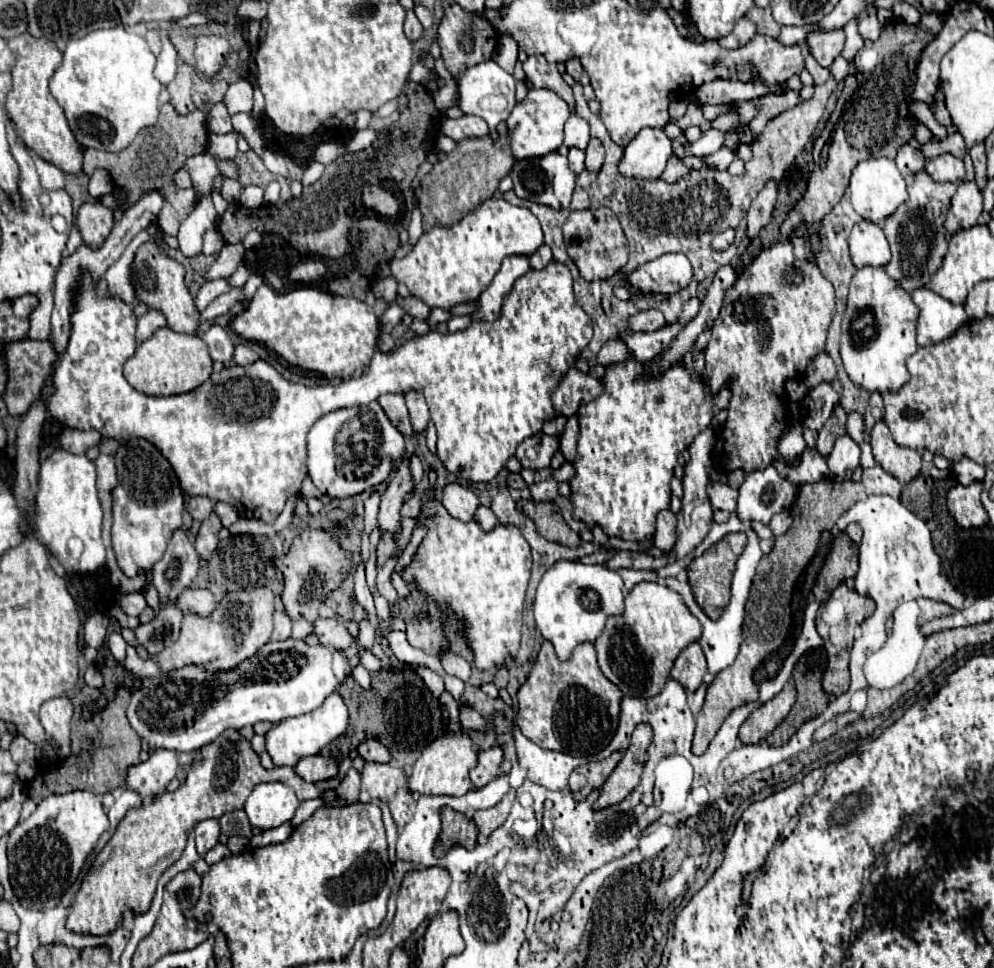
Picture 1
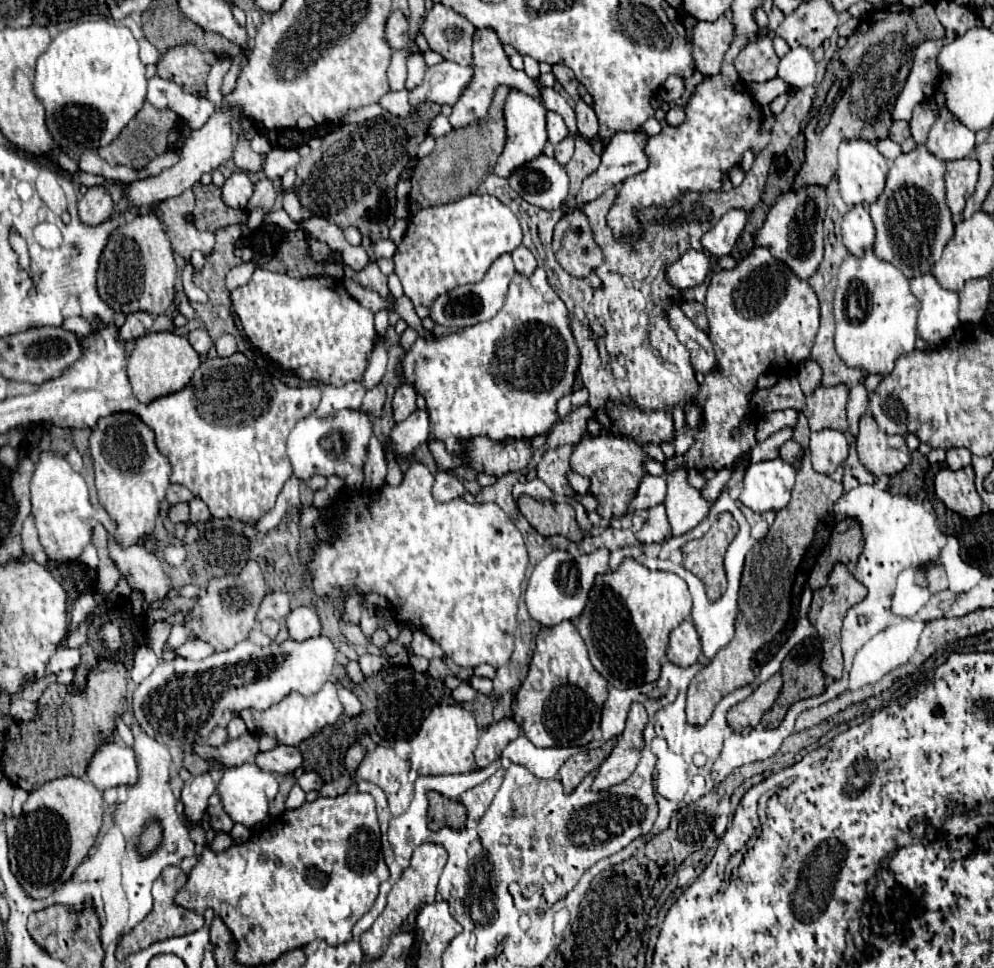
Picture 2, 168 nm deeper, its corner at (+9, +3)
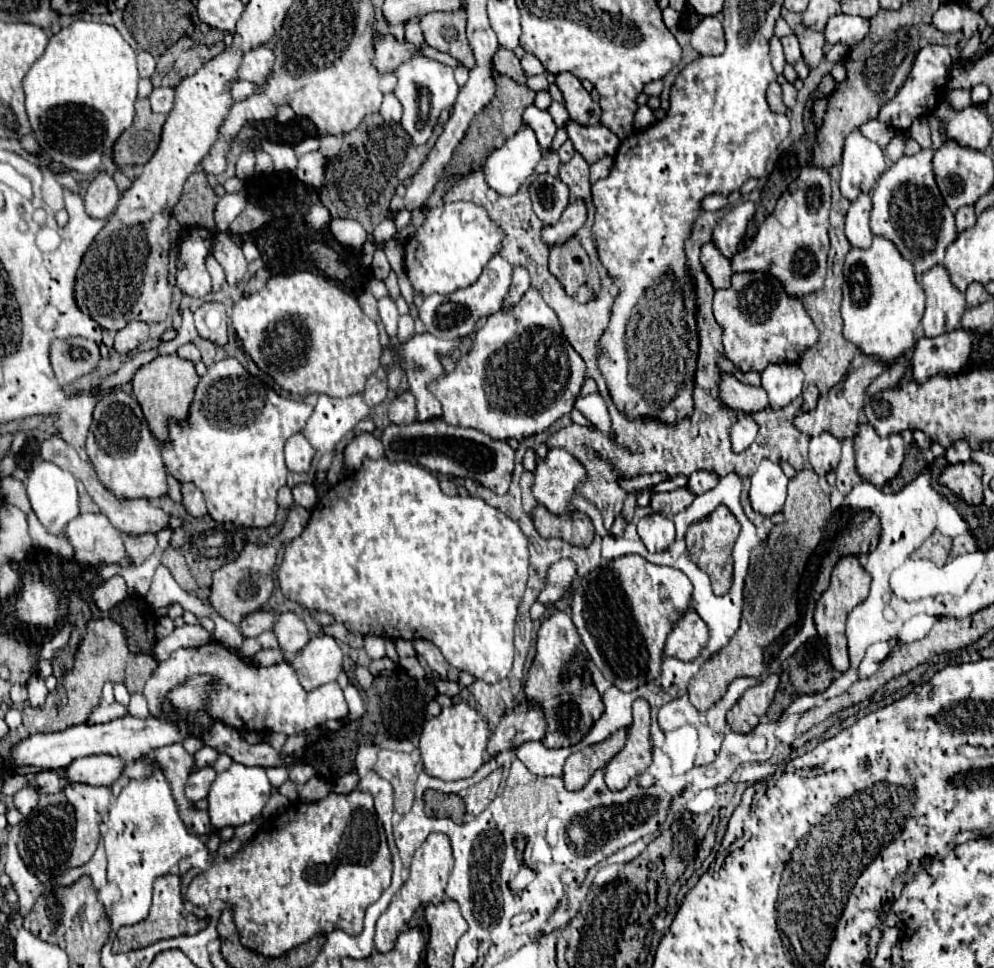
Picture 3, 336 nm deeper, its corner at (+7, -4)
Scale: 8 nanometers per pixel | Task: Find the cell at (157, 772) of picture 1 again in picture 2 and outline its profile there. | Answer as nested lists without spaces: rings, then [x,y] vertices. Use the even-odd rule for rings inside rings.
[[[119,741],[103,745],[91,759],[87,777],[101,791],[119,785],[137,785],[139,767],[135,751]]]

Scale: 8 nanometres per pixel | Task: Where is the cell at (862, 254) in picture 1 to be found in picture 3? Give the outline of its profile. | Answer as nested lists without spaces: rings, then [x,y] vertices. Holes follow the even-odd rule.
[[[861,192],[857,200],[851,202],[851,208],[845,216],[845,234],[851,246],[857,246],[857,248],[871,246],[873,234],[869,228],[869,216],[871,216],[871,194]]]

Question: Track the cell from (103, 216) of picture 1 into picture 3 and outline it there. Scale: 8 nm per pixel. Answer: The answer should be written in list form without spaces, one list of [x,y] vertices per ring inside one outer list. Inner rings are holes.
[[[99,172],[89,184],[83,202],[91,218],[107,220],[109,214],[113,214],[113,210],[117,208],[117,198],[117,186],[113,178],[107,172]]]

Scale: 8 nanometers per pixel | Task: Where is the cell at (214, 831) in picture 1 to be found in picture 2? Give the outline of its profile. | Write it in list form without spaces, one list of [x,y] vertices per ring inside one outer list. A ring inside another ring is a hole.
[[[203,773],[203,775],[195,777],[193,781],[185,783],[181,801],[185,805],[185,817],[191,825],[201,823],[201,819],[207,811],[207,801],[215,793],[215,789],[217,789],[217,783],[211,773]]]

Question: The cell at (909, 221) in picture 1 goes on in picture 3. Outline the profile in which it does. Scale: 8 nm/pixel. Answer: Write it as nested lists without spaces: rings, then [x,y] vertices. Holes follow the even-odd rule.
[[[921,150],[915,156],[901,156],[897,164],[887,168],[873,188],[871,230],[889,238],[905,258],[909,258],[921,276],[925,270],[943,262],[947,246],[957,238],[955,218],[945,206],[935,184],[931,158],[933,150]]]

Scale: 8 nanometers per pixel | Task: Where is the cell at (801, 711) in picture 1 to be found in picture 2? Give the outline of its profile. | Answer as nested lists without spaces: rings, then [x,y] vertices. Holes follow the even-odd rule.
[[[805,639],[803,643],[799,643],[797,647],[791,649],[791,653],[785,657],[783,667],[781,667],[783,691],[779,693],[775,707],[771,711],[767,711],[761,719],[761,725],[765,729],[775,729],[785,719],[785,713],[793,703],[797,703],[801,699],[809,699],[809,697],[817,697],[825,691],[825,677],[819,669],[819,663],[821,663],[821,643],[819,643],[819,639]]]

